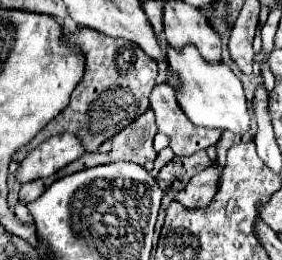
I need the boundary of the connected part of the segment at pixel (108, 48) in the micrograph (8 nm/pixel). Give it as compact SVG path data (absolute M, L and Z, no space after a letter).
M80 30L74 36L66 36L86 52L86 72L82 82L72 92L70 104L52 122L40 131L47 139L62 132L72 132L82 138L88 152L96 152L98 146L132 124L150 108L150 92L156 84L158 66L152 58L140 50L134 42L122 38L110 38L96 30Z

